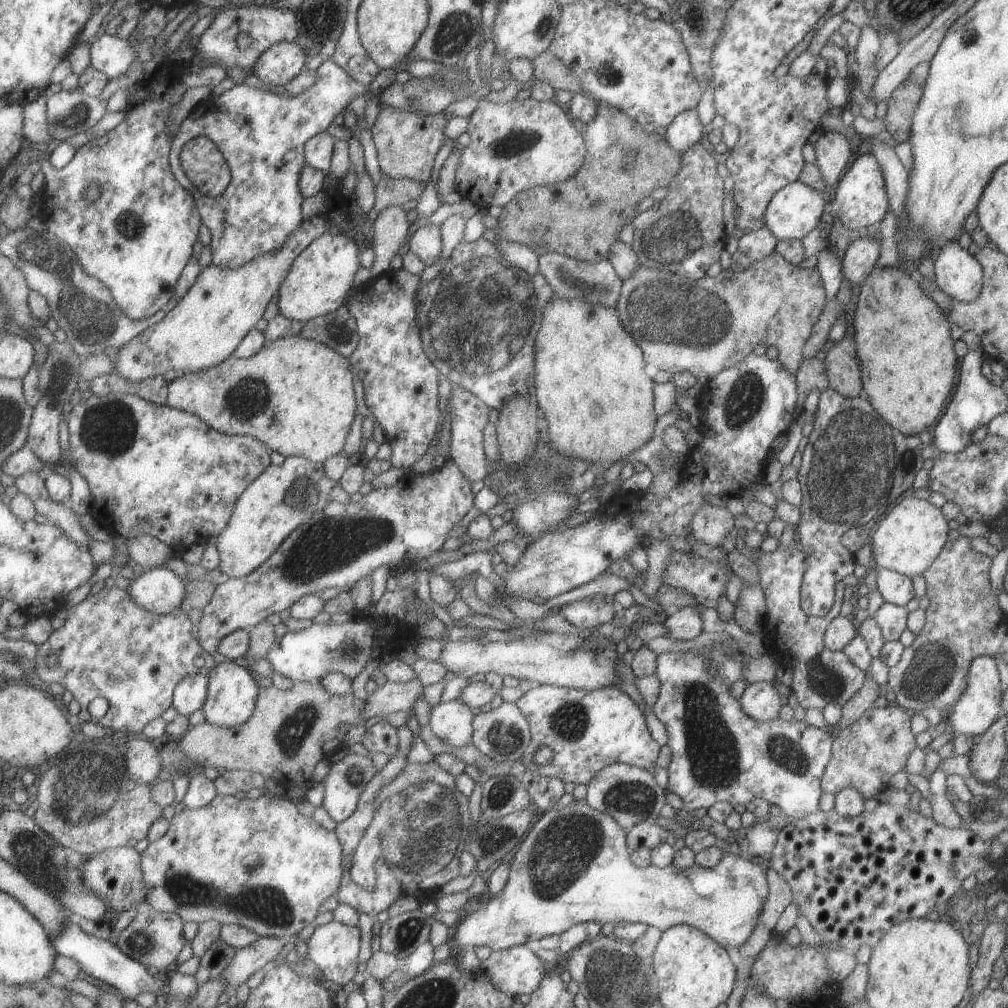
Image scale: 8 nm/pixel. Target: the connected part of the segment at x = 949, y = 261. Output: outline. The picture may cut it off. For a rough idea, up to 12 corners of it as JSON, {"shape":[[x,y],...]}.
{"shape":[[957,241],[933,255],[937,288],[953,301],[973,302],[982,266]]}

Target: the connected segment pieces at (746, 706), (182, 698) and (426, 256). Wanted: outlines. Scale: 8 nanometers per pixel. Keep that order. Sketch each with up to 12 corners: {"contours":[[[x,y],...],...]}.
{"contours":[[[749,683],[739,698],[745,716],[777,718],[779,693],[772,683]],[[189,675],[179,682],[174,708],[190,716],[208,699],[209,676]],[[440,226],[417,229],[409,250],[425,266],[440,262],[444,251]]]}

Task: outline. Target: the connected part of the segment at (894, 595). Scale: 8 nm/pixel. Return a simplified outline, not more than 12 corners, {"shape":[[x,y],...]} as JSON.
{"shape":[[876,569],[876,590],[885,603],[914,598],[911,578]]}

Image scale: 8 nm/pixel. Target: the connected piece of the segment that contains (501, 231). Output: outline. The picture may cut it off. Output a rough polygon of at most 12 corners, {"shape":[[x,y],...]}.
{"shape":[[597,101],[581,170],[482,238],[594,263],[681,154]]}

